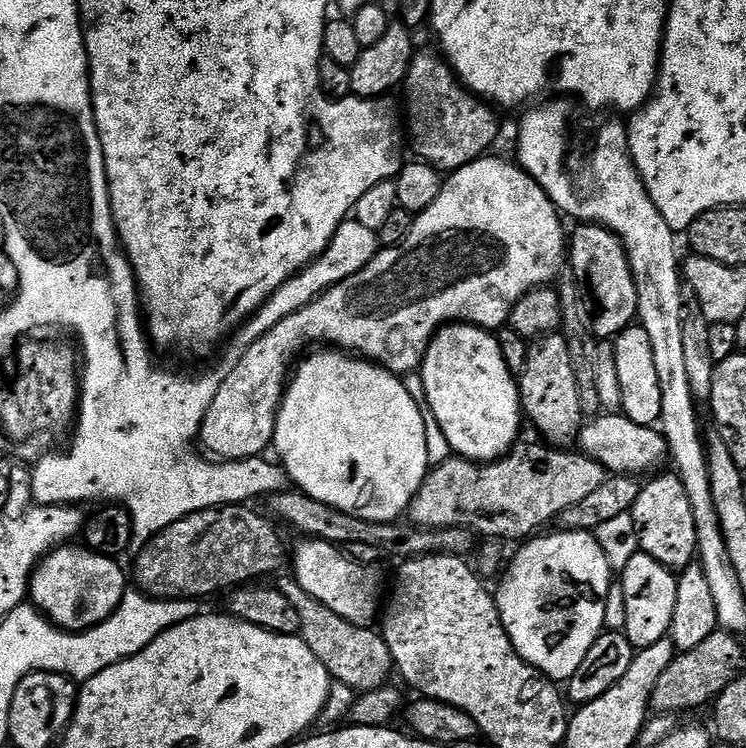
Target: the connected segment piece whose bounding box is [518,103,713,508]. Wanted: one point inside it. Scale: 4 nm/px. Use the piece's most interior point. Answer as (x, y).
(598, 183)

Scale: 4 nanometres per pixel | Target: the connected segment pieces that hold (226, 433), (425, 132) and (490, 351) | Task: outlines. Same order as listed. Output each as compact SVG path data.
M264 336L239 353L238 359L232 373L221 379L220 389L214 402L210 402L198 437L205 450L213 452L208 454L224 462L248 462L251 456L267 448L269 451L276 435L280 401L286 391L283 382L274 382L274 362L264 362Z
M435 49L415 51L402 83L408 98L406 136L421 161L442 174L451 174L489 153L500 134L495 109L470 92L457 78L446 58Z
M453 322L441 328L440 331L437 332L436 335L432 337L432 344L428 347L428 352L424 356L424 363L422 365L422 375L424 377L424 385L426 386L426 398L428 399L428 412L430 413L431 419L434 421L434 424L435 424L434 419L436 419L436 424L438 427L440 427L440 432L442 435L444 435L445 442L448 443L449 446L452 447L453 450L456 451L458 455L460 455L460 458L463 458L464 460L475 460L477 462L491 462L494 460L499 460L501 456L506 456L508 455L509 452L512 451L514 445L517 443L516 435L518 435L520 432L520 416L522 420L522 392L521 392L521 389L520 389L520 392L518 389L516 389L516 380L514 377L512 377L511 370L508 369L508 360L506 357L504 357L504 352L502 349L500 349L499 342L496 341L495 338L492 336L495 336L495 335L493 335L491 331L485 330L483 328L478 328L474 324L466 324L463 322Z

